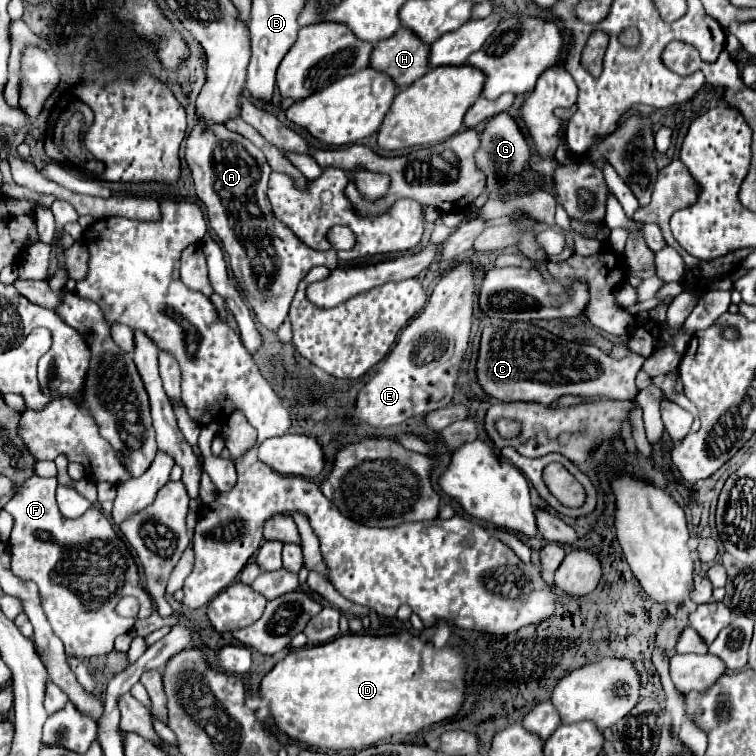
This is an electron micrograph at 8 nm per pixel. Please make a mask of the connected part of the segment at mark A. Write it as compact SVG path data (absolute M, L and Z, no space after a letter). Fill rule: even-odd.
M196 118L186 138L186 162L192 170L196 196L206 206L208 224L228 254L242 294L254 310L256 320L276 332L284 324L298 282L308 270L312 266L338 268L336 250L310 250L286 224L276 222L266 198L266 184L272 170L262 150L224 124L206 126L202 118Z

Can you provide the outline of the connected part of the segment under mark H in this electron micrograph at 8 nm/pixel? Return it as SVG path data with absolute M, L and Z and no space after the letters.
M402 28L398 34L374 46L370 64L388 74L402 90L426 74L426 58L430 58L430 46L416 34L410 34L410 30Z

